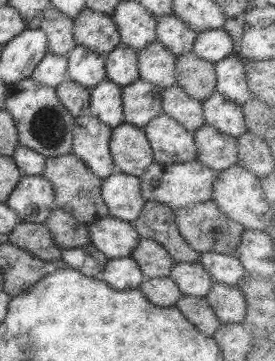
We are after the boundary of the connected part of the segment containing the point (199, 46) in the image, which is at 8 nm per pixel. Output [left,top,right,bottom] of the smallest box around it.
[192,27,234,64]

